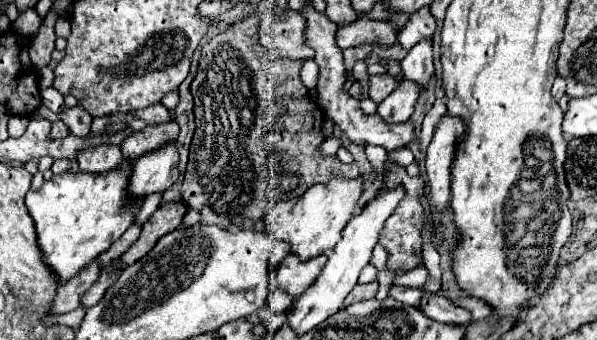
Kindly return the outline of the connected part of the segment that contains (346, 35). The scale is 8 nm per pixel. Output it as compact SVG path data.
M363 17L349 25L339 27L335 41L341 49L357 47L361 43L379 43L379 45L391 47L397 41L397 29L391 23L373 21L373 19Z

